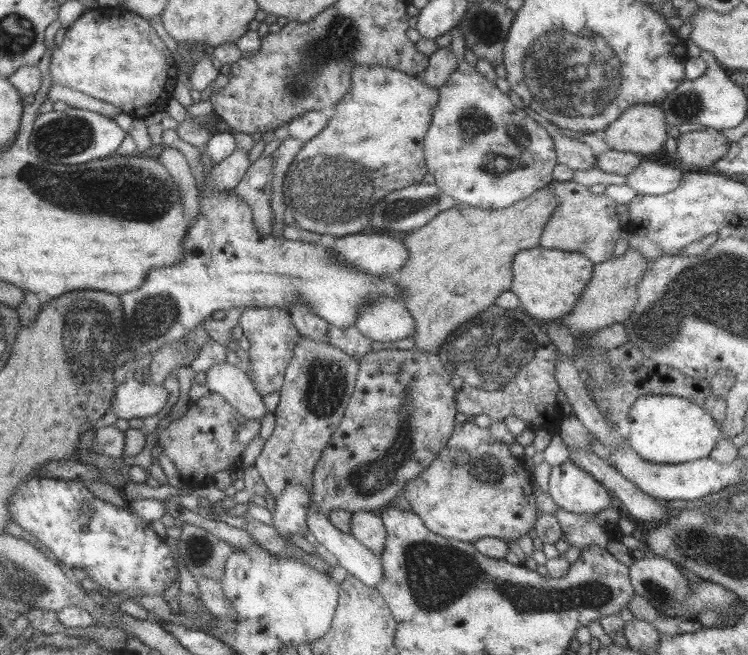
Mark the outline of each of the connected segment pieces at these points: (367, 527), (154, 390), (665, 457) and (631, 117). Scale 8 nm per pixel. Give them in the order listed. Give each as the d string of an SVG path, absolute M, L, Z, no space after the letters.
M359 510L352 513L349 533L373 554L381 554L386 532L377 512Z
M128 375L123 383L115 387L110 412L126 421L153 416L165 406L168 396L162 384L138 382Z
M639 396L627 412L628 446L639 458L655 464L679 464L709 456L714 444L725 438L707 409L674 396Z
M633 104L607 126L603 141L609 149L651 156L662 150L667 127L659 104Z

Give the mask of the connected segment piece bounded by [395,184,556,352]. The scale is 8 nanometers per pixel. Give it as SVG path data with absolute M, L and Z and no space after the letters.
M547 184L505 209L484 210L456 203L452 208L438 213L427 225L401 236L403 247L407 250L407 261L399 269L395 281L399 284L399 300L415 322L411 333L415 349L436 352L451 330L495 303L497 296L511 286L513 278L509 272L513 255L538 246L543 226L555 208L556 201Z

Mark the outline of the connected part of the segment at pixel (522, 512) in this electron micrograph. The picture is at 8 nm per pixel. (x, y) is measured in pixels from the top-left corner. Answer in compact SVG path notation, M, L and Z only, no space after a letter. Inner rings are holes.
M468 421L456 423L446 447L439 450L435 460L424 468L417 478L404 484L403 498L410 504L410 510L421 518L431 532L461 542L473 543L483 537L493 537L506 542L516 541L533 528L536 520L537 505L534 490L529 472L523 467L522 459L511 455L509 445L494 440L487 427L482 428ZM453 450L463 450L467 460L455 464L447 456Z

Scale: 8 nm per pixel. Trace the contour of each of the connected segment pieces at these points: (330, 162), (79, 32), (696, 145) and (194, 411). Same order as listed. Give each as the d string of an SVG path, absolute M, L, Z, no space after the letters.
M375 64L353 66L347 94L328 111L323 130L303 143L285 172L285 204L295 210L294 227L321 234L319 244L328 249L335 237L368 231L372 207L381 198L395 190L419 184L427 174L423 141L437 104L437 95L437 88L425 86L419 74L405 74Z
M119 6L115 7L99 7L89 8L85 10L85 12L79 15L79 18L64 32L63 40L59 46L55 46L50 55L49 59L49 74L51 74L51 81L55 82L55 84L63 84L63 86L67 86L67 88L71 88L71 90L75 90L77 92L81 92L86 94L88 97L96 98L97 100L112 104L113 106L119 108L123 114L130 115L133 118L136 117L147 117L154 112L163 112L167 106L167 102L171 97L171 93L173 92L173 88L177 79L177 69L176 63L169 50L165 47L161 38L157 36L155 31L149 25L147 19L139 16L138 14L132 13L131 11L126 11Z
M701 128L680 134L677 138L676 156L681 168L709 168L729 149L729 142L719 130Z
M209 393L188 403L185 414L171 420L158 435L163 454L179 472L180 482L189 489L213 484L213 474L229 471L249 442L259 434L259 421L236 411L217 393Z

